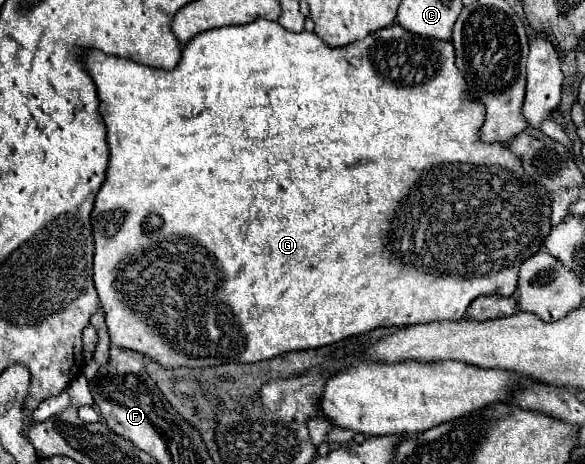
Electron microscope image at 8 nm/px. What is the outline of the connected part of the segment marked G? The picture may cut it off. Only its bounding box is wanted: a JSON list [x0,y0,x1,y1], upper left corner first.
[81,18,551,368]

